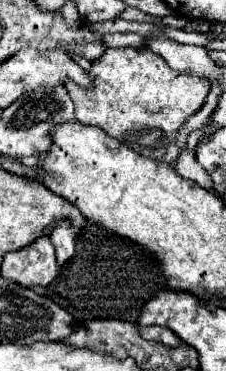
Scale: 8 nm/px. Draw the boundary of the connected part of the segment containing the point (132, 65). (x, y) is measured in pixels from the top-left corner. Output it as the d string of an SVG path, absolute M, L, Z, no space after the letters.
M127 46L127 48L107 48L101 58L91 62L91 70L87 74L93 78L93 84L89 84L87 88L75 84L73 80L65 82L65 88L67 88L67 92L69 92L69 96L75 104L77 120L81 124L99 126L111 138L117 138L121 144L131 146L135 152L139 152L147 158L155 158L155 160L173 164L175 154L177 154L175 134L177 134L179 126L183 126L183 122L203 106L205 96L209 92L207 78L201 78L193 72L173 70L171 66L167 66L167 62L163 62L163 58L159 58L151 50L131 48L131 46Z

